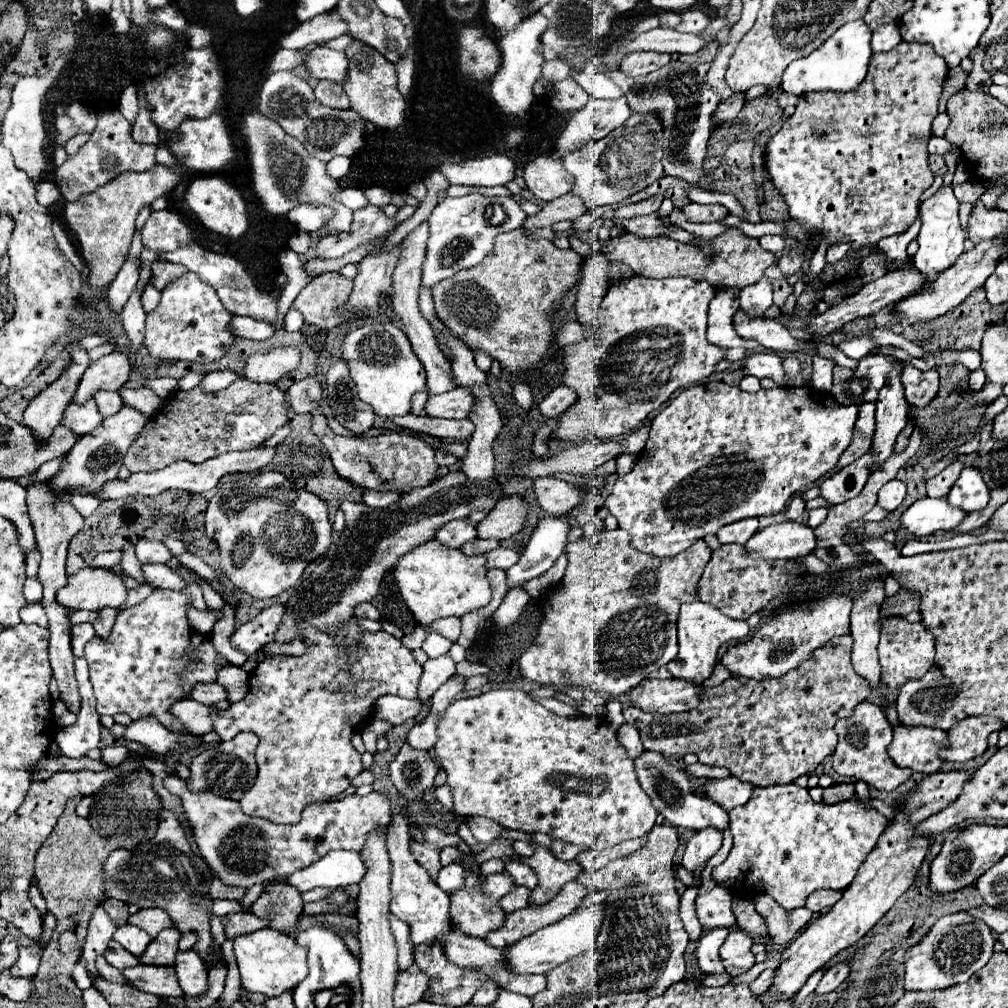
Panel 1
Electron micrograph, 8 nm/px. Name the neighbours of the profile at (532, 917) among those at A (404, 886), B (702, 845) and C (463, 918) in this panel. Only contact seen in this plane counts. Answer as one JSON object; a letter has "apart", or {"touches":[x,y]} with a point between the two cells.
{"A":{"touches":[492,946]},"B":"apart","C":{"touches":[497,927]}}

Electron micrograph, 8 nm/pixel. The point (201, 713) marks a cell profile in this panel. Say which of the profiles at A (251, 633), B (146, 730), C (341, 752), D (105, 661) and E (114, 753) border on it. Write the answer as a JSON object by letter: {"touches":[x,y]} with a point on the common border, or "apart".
{"A":"apart","B":{"touches":[194,734]},"C":{"touches":[213,711]},"D":{"touches":[175,717]},"E":"apart"}

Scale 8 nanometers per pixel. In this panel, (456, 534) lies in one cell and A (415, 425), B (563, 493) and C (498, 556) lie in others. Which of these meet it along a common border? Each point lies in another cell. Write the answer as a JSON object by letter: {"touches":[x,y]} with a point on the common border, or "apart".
{"A":"apart","B":"apart","C":"apart"}

